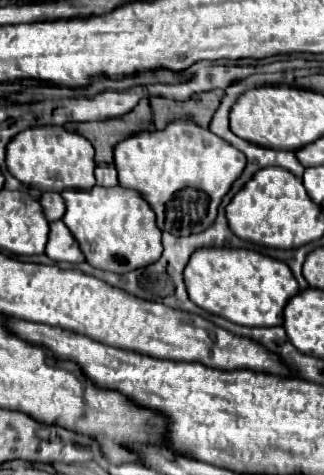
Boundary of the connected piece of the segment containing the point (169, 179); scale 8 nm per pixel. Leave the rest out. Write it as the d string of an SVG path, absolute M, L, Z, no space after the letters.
M173 121L163 131L143 131L121 141L115 147L115 167L119 173L119 185L139 191L153 207L161 231L187 237L213 225L221 199L245 169L245 155L193 121Z

